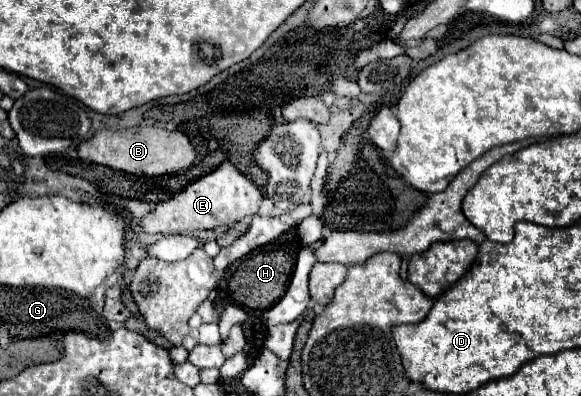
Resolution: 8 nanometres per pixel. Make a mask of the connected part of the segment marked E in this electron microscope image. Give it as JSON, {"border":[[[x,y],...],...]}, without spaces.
{"border":[[[222,162],[214,172],[198,178],[182,192],[176,192],[170,200],[160,202],[152,214],[142,220],[142,228],[148,234],[176,234],[194,230],[214,230],[220,226],[230,226],[246,216],[254,216],[262,204],[264,196],[260,188],[232,162]]]}

